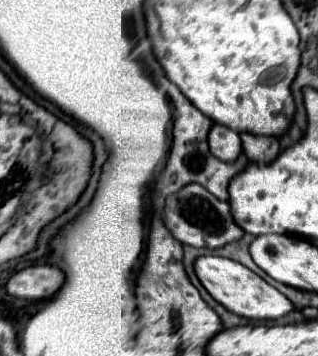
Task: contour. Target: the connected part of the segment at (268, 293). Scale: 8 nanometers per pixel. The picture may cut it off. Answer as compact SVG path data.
M201 256L195 260L195 274L203 288L231 314L237 314L247 320L277 320L287 316L293 310L293 304L271 284L267 284L261 276L253 270L245 268L243 264L221 258L221 256Z

